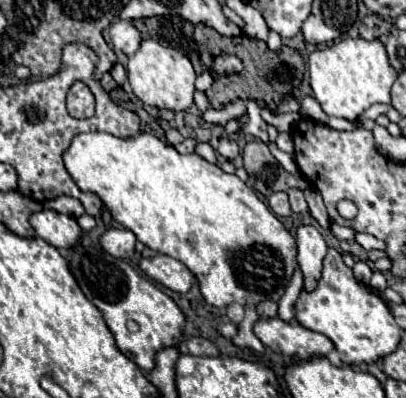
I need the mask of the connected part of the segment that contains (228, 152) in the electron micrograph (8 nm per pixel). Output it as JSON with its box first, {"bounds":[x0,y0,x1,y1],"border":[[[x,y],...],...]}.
{"bounds":[217,137,239,161],"border":[[[221,137],[219,139],[219,149],[217,149],[225,159],[229,159],[229,161],[233,161],[237,155],[239,155],[239,147],[237,147],[237,143],[233,141],[233,139],[227,139],[227,137]]]}

